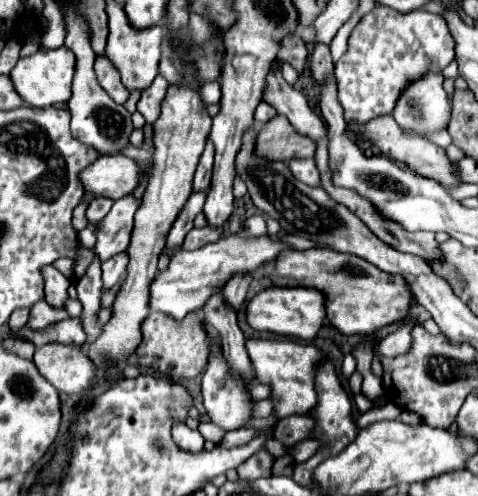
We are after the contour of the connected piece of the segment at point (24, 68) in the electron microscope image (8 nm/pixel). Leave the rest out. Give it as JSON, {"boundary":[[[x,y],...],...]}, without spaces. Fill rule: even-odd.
{"boundary":[[[58,47],[58,49],[38,49],[34,55],[24,57],[16,63],[16,67],[10,73],[10,79],[14,83],[14,89],[18,91],[18,95],[34,105],[34,107],[48,107],[60,101],[68,101],[70,99],[70,85],[72,85],[72,77],[74,77],[74,65],[76,65],[76,57],[72,55],[72,51],[68,47]]]}

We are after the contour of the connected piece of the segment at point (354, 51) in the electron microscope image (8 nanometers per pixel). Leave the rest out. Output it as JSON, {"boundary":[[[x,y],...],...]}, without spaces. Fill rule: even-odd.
{"boundary":[[[376,5],[352,29],[348,51],[336,63],[338,97],[348,123],[364,125],[380,115],[390,115],[400,91],[428,71],[442,71],[454,59],[454,51],[446,51],[446,33],[434,33],[434,15],[414,11],[402,15],[384,5]]]}

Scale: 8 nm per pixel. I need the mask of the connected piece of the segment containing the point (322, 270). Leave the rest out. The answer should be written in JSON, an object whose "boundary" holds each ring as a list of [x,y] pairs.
{"boundary":[[[328,247],[306,251],[284,249],[274,265],[276,267],[270,273],[272,285],[320,289],[326,297],[326,319],[344,335],[372,335],[378,329],[404,319],[412,301],[410,289],[400,275],[388,275],[356,255],[338,253]]]}

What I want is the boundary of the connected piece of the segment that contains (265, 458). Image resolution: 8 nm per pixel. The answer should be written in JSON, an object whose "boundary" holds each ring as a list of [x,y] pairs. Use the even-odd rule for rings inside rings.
{"boundary":[[[262,447],[256,455],[252,455],[250,459],[246,459],[240,467],[238,467],[238,477],[240,479],[258,479],[258,477],[268,477],[272,475],[272,465],[274,465],[274,457]]]}

